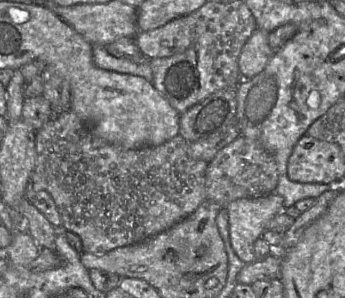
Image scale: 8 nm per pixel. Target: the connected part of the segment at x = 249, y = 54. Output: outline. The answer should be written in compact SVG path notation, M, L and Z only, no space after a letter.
M257 29L241 50L238 63L243 79L251 79L261 73L276 49L268 43L270 32Z

